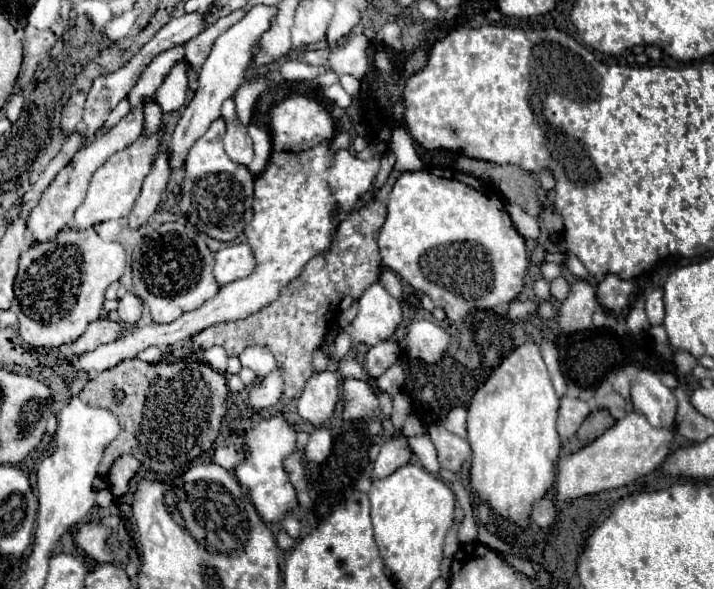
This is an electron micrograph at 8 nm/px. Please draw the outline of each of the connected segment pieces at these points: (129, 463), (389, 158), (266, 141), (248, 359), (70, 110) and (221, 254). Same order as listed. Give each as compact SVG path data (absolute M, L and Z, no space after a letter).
M130 455L118 457L118 461L114 461L114 465L110 465L110 473L106 475L110 481L112 495L116 495L116 497L124 495L128 491L128 481L136 475L138 469L140 469L140 461L136 457L130 457Z
M386 151L386 153L384 153L384 157L382 157L380 171L378 171L378 175L376 175L376 189L380 189L380 187L386 183L386 179L388 179L388 175L390 175L390 171L394 169L394 163L396 163L396 155L394 155L392 151Z
M248 125L248 135L250 135L250 139L254 141L254 161L250 163L248 169L250 169L254 175L258 175L258 173L264 171L266 161L268 161L270 151L272 151L270 135L268 135L264 129L256 127L256 125Z
M248 347L240 355L240 361L242 361L242 367L252 369L258 377L264 377L276 369L274 355L266 347Z
M76 93L76 95L70 97L68 105L64 107L64 111L62 111L62 131L66 135L72 135L76 131L76 125L82 119L84 101L86 101L86 95L84 93Z
M248 243L228 245L214 255L214 277L218 285L228 285L236 279L248 277L254 265L254 253Z

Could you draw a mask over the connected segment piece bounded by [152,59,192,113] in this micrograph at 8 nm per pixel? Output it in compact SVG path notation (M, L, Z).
M184 59L176 61L170 73L164 77L162 85L154 93L154 101L162 107L162 113L174 113L178 111L184 101L186 101L186 91L188 91L188 71L192 65Z

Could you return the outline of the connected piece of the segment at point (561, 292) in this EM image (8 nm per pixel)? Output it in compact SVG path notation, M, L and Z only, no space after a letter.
M558 277L558 279L554 279L550 283L550 289L552 289L552 297L556 301L564 301L566 299L566 293L570 291L570 285L568 285L568 281L564 277Z

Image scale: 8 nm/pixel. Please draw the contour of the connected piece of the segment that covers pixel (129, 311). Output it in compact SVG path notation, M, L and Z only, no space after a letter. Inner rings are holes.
M126 293L118 303L118 315L120 315L120 323L134 325L142 315L142 301L136 295Z

